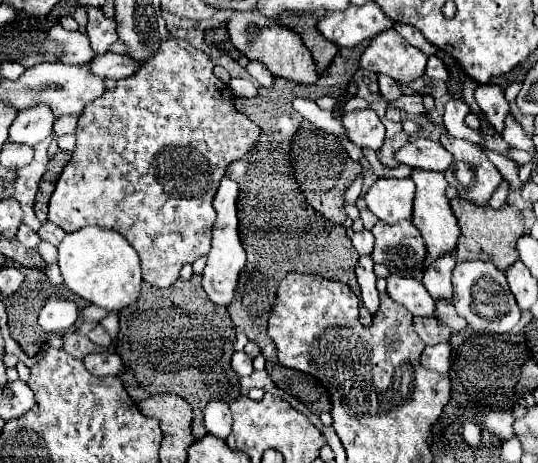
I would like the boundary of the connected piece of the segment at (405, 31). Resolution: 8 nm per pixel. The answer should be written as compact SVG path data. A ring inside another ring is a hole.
M395 23L393 29L395 29L405 41L409 41L413 47L421 49L423 53L427 53L427 55L435 55L435 53L437 53L437 49L435 49L433 45L429 45L429 41L425 41L423 33L421 33L417 27L413 27L413 25L403 25L403 23Z

